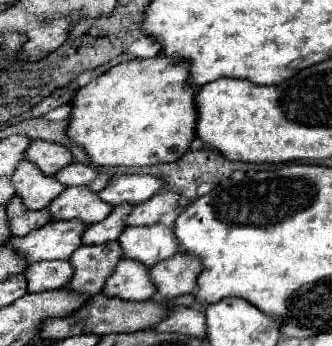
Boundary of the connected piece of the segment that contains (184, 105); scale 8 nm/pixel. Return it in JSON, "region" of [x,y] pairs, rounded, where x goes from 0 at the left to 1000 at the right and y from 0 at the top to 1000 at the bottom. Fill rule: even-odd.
{"region":[[[536,165],[380,176],[229,263],[199,390],[253,431],[283,483],[518,471],[566,436],[584,402],[584,269],[590,251],[566,246],[566,194]]]}

